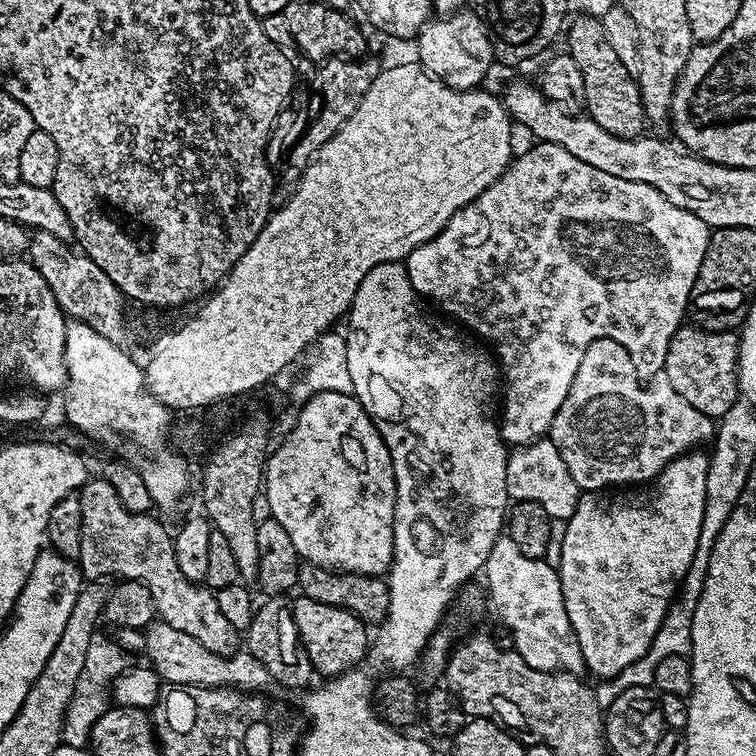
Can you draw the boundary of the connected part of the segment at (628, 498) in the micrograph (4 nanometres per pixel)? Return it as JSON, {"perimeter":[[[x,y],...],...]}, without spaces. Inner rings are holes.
{"perimeter":[[[693,450],[685,452],[683,456],[674,458],[656,475],[656,479],[643,486],[628,486],[623,490],[601,490],[598,492],[584,492],[581,495],[574,514],[567,521],[566,538],[562,543],[562,560],[559,569],[560,585],[562,586],[562,598],[566,602],[566,614],[570,618],[570,626],[580,643],[584,667],[590,673],[600,676],[601,681],[610,680],[617,676],[626,666],[638,662],[650,650],[662,622],[666,618],[669,606],[681,591],[686,574],[696,557],[700,534],[704,530],[704,511],[706,510],[706,478],[708,477],[707,451]]]}

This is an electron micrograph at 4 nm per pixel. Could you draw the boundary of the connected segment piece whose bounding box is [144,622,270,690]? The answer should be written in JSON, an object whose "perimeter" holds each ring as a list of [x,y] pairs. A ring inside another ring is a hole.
{"perimeter":[[[156,622],[147,629],[144,644],[148,647],[151,667],[156,669],[161,681],[169,685],[198,684],[201,688],[239,688],[241,690],[264,690],[270,684],[268,672],[252,657],[247,650],[237,650],[227,656],[214,654],[198,642],[198,638],[190,638],[190,634],[182,634],[182,630],[174,630],[174,626]]]}

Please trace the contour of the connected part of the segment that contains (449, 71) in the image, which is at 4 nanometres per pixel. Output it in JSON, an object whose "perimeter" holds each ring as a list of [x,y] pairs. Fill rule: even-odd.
{"perimeter":[[[461,10],[429,19],[420,29],[416,42],[416,48],[420,51],[420,67],[446,86],[457,88],[459,92],[479,89],[483,85],[480,83],[484,75],[494,65],[490,29],[472,10]]]}

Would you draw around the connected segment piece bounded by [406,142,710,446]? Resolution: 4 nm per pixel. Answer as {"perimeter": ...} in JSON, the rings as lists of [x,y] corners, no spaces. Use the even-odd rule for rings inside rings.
{"perimeter":[[[543,142],[533,145],[529,152],[524,152],[521,156],[519,153],[507,170],[477,200],[470,202],[460,212],[455,212],[444,229],[430,242],[415,248],[406,261],[408,277],[416,293],[433,305],[440,304],[441,313],[447,314],[453,321],[459,322],[465,329],[475,333],[481,341],[490,345],[506,381],[502,388],[504,421],[501,419],[498,427],[505,444],[509,446],[533,444],[551,429],[554,414],[558,414],[562,402],[566,402],[570,382],[574,382],[574,374],[578,374],[582,354],[586,354],[586,346],[590,346],[590,342],[602,338],[618,342],[630,354],[641,378],[657,376],[664,371],[670,342],[685,323],[691,288],[698,278],[699,266],[706,254],[710,235],[709,226],[702,222],[702,218],[690,214],[690,210],[682,210],[682,206],[674,206],[674,202],[658,194],[654,186],[646,186],[642,182],[626,182],[626,178],[614,178],[614,174],[605,174],[595,166],[574,158],[574,154],[570,154],[570,150],[562,150],[562,146]]]}

